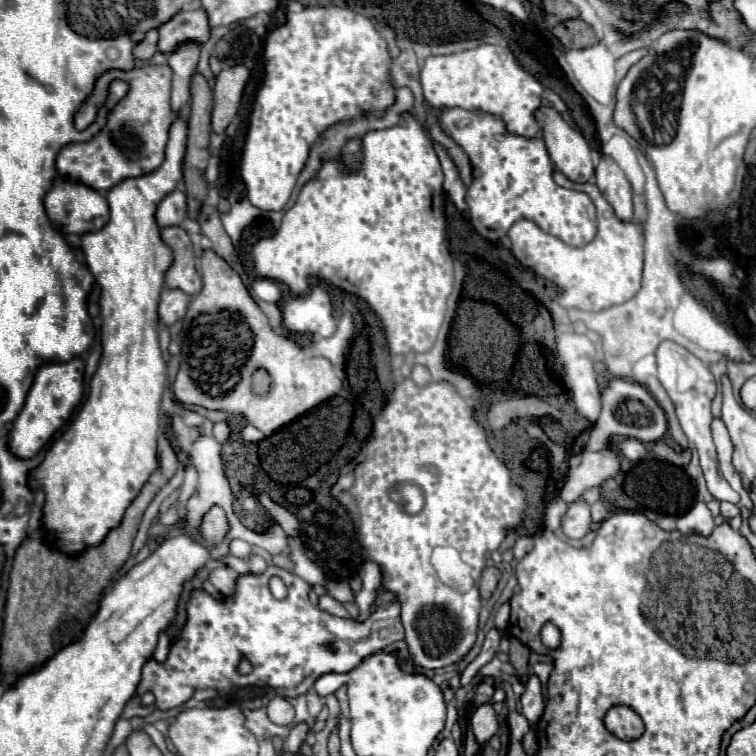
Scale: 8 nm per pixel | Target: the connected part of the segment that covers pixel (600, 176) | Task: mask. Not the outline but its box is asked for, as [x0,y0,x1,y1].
[595,152,633,220]

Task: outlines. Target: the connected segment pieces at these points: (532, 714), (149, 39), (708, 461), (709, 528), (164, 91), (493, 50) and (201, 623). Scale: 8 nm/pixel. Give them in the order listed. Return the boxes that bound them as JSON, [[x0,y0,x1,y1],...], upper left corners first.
[[521,676,545,724],[133,28,157,60],[657,340,739,504],[677,502,715,536],[57,66,173,192],[419,44,543,138],[137,566,405,710]]

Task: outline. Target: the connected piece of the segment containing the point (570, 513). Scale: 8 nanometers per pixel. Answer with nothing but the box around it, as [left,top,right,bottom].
[563,502,591,538]

